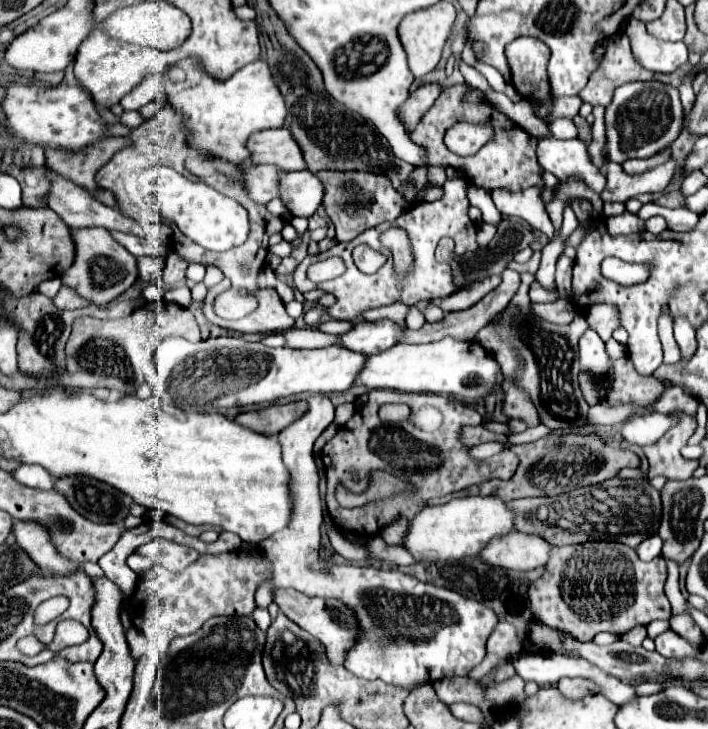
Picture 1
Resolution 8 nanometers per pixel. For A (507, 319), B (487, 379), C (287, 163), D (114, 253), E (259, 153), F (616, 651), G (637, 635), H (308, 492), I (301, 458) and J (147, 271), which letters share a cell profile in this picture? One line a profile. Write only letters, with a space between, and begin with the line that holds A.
A
B
C E
D
F
G
H I
J

